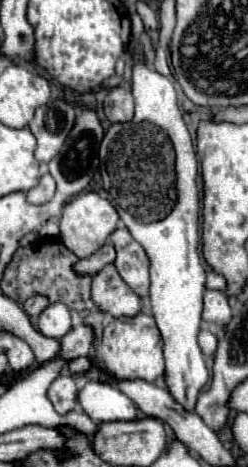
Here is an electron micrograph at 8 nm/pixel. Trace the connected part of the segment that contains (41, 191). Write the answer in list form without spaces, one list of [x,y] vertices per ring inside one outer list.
[[[47,173],[41,177],[37,187],[27,191],[27,201],[33,205],[41,205],[41,203],[47,203],[53,195],[55,195],[55,183],[53,183],[53,177]]]

